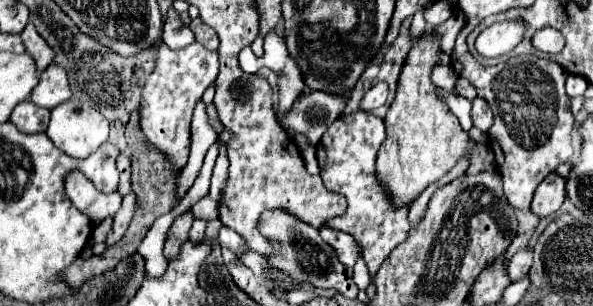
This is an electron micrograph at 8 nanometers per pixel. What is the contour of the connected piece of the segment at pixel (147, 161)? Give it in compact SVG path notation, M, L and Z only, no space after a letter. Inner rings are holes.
M132 113L128 125L126 125L126 143L130 147L130 153L132 153L132 193L136 195L136 211L134 211L134 217L130 221L130 227L128 231L124 233L124 237L110 249L106 249L100 257L90 257L90 259L76 259L70 269L64 271L64 281L68 281L68 285L72 287L80 287L86 279L94 277L94 275L100 275L104 271L110 271L114 267L114 263L122 261L124 257L130 257L136 253L136 247L142 243L146 231L152 227L154 219L158 219L160 215L172 211L178 201L174 197L174 191L176 191L176 175L172 175L172 169L168 167L170 161L166 161L160 151L152 149L152 145L146 141L144 135L140 135L140 127L136 123L136 113Z

